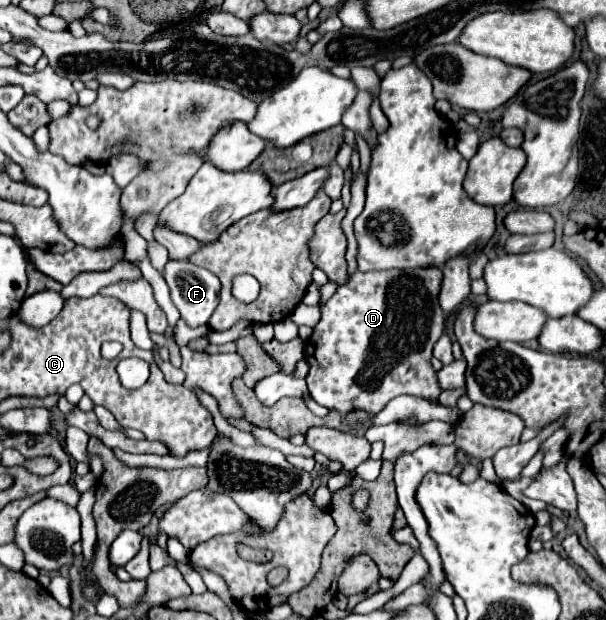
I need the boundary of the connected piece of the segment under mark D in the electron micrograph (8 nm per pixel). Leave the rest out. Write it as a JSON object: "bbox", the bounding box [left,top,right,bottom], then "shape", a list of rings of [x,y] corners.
{"bbox":[306,269,444,415],"shape":[[[424,269],[356,271],[346,283],[346,289],[338,289],[330,301],[326,301],[326,307],[322,307],[322,319],[306,341],[306,361],[310,365],[306,381],[310,397],[340,415],[348,415],[356,409],[378,413],[390,399],[402,393],[422,399],[436,399],[440,395],[440,387],[436,387],[436,375],[430,359],[434,343],[444,333],[444,313],[436,303],[440,279],[442,271]]]}

